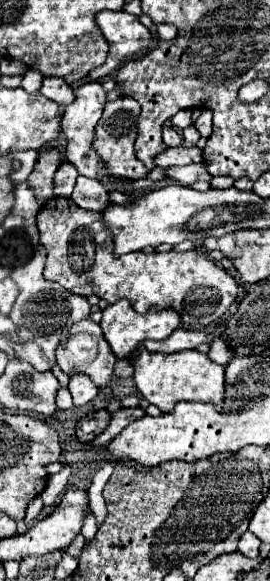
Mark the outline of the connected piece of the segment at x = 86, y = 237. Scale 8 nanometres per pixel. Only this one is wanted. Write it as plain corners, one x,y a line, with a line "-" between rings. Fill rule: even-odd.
50,199
40,211
38,231
40,243
46,249
44,277
60,283
74,295
98,295
108,303
128,299
138,313
174,309
180,313
182,323
190,327
218,321
238,297
236,279
196,251
150,255
136,251
116,259
112,255
110,233
106,233
100,213
80,209
72,199

